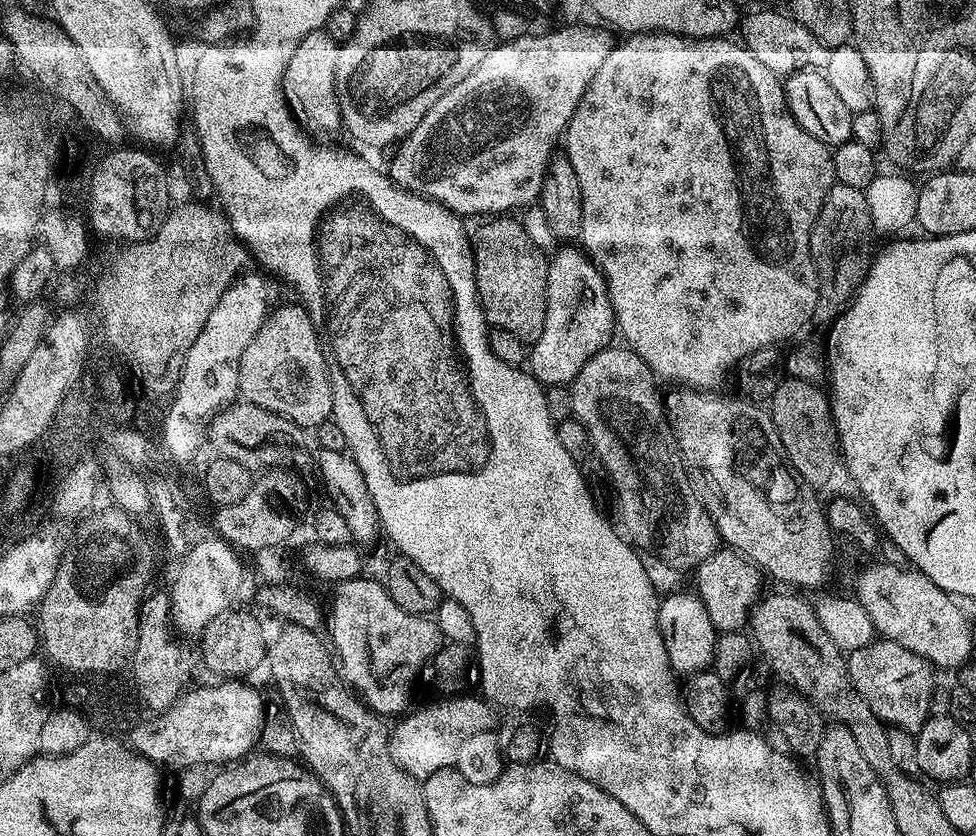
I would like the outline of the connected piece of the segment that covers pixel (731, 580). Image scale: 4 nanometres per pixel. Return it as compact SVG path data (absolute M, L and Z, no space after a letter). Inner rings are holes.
M724 546L701 562L694 569L694 576L696 576L695 595L700 597L702 606L706 606L706 614L710 614L710 622L717 633L741 631L749 623L752 610L762 596L760 569L739 552L733 552L731 548Z

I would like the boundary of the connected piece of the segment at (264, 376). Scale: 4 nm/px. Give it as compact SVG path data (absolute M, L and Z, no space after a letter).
M293 302L285 308L278 308L269 315L262 330L254 334L254 342L246 346L246 354L242 354L238 370L240 396L247 403L294 422L301 430L316 428L332 415L332 383L328 377L328 363L320 345L320 335L316 333L316 327L312 325L308 311L299 303Z

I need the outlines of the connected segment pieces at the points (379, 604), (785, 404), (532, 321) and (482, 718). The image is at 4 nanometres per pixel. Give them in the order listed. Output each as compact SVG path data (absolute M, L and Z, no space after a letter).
M364 579L335 585L332 613L327 613L326 628L328 626L332 635L330 644L338 657L343 679L359 693L371 711L389 718L408 708L412 683L442 647L442 637L435 619L407 613L394 602L379 579Z
M781 379L773 392L770 411L792 471L817 493L836 494L841 491L840 483L848 480L848 468L840 455L840 436L832 425L832 408L825 389L816 387L820 386L810 380Z
M500 214L489 219L471 241L472 261L476 271L476 297L484 311L484 319L492 328L510 330L514 338L525 342L534 342L542 334L546 322L546 282L548 281L549 257L530 240L519 219L508 214Z
M462 694L412 714L407 713L389 733L391 756L404 772L423 782L440 769L455 767L465 741L480 732L497 729L497 709L483 697Z

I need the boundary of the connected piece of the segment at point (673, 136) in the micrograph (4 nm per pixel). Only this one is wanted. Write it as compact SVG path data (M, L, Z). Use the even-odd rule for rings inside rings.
M650 32L650 33L647 33L647 34L632 34L632 35L629 35L629 36L628 36L628 37L627 37L627 39L625 39L625 40L628 40L628 41L626 41L626 42L625 42L625 44L620 44L620 43L617 43L617 44L616 44L616 45L615 45L615 46L613 46L613 48L612 48L612 49L611 49L611 50L610 50L610 54L606 54L606 62L602 62L602 66L598 66L598 74L594 74L594 78L593 78L593 79L592 79L592 81L591 81L591 82L590 82L590 86L589 86L589 87L588 87L588 89L587 89L587 90L586 90L586 91L585 91L585 92L584 92L584 93L582 93L582 95L580 95L580 97L579 97L579 98L580 98L580 101L579 101L579 102L578 102L578 106L577 106L577 107L576 107L576 109L575 109L575 110L574 110L574 114L573 114L573 115L572 115L572 121L570 121L570 122L569 122L569 123L568 123L568 130L567 130L567 133L566 133L566 135L565 135L565 136L564 136L564 137L563 137L563 140L562 140L562 144L563 144L563 147L565 147L565 146L566 146L566 147L568 147L568 151L566 151L566 157L567 157L567 160L568 160L568 162L569 162L569 164L570 164L570 166L572 166L572 167L573 167L573 168L574 168L574 172L575 172L575 174L577 174L577 178L578 178L578 186L579 186L579 187L580 187L580 189L581 189L581 190L582 190L582 234L581 234L581 235L580 235L580 238L579 238L579 243L580 243L580 244L581 244L581 245L582 245L582 248L583 248L583 251L584 251L584 252L585 252L585 253L586 253L586 255L587 255L587 257L588 257L588 259L589 259L589 260L591 260L591 261L592 261L592 263L593 263L593 264L595 264L595 265L596 265L596 267L597 267L597 268L599 268L599 269L600 269L600 273L601 273L601 275L603 275L603 276L604 276L604 282L605 282L605 284L606 284L606 286L607 286L607 287L608 287L608 297L609 297L609 298L610 298L610 302L611 302L611 303L612 303L612 314L613 314L613 317L614 317L614 324L615 324L615 327L616 327L616 328L617 328L617 329L618 329L618 332L619 332L619 335L620 335L620 332L621 332L621 334L622 334L622 335L624 335L624 340L623 340L623 343L624 343L624 344L625 344L625 345L627 345L627 347L629 347L629 348L631 348L631 349L632 349L632 351L633 351L633 352L636 352L636 353L637 353L637 354L638 354L638 355L639 355L639 356L641 356L641 358L642 358L642 359L644 359L644 360L645 360L645 362L647 362L647 363L648 363L648 366L649 366L649 368L651 368L651 369L652 369L652 371L653 371L653 373L655 373L655 375L656 375L656 376L657 376L657 377L660 377L660 378L663 378L663 376L665 376L665 378L666 378L666 379L668 379L668 380L672 380L672 381L668 381L668 382L675 382L675 383L676 383L676 384L677 384L677 385L680 385L680 386L687 386L687 387L690 387L690 388L702 388L702 389L705 389L705 390L712 390L712 389L715 389L715 388L716 388L716 387L717 387L717 385L719 385L719 384L716 384L716 383L718 383L718 382L719 382L719 380L720 380L720 378L721 378L721 377L722 377L722 376L723 376L723 374L724 374L724 368L730 368L730 369L733 369L733 368L734 368L734 367L735 367L735 366L736 366L736 365L737 365L737 364L739 364L739 363L740 363L740 360L742 360L742 359L744 359L744 358L746 358L746 356L747 356L747 355L752 355L752 354L754 354L754 352L755 352L755 351L758 351L758 350L762 350L762 349L763 349L763 348L770 348L770 347L773 347L773 346L776 346L776 345L779 345L779 343L778 343L778 342L779 342L779 340L788 340L788 339L789 339L789 340L788 340L788 341L791 341L791 340L792 340L792 339L793 339L793 338L796 338L796 337L792 337L792 338L791 338L791 336L796 336L796 335L798 335L798 334L799 334L799 332L800 332L800 331L802 331L802 330L803 330L803 328L804 328L804 327L806 327L806 326L807 326L807 324L808 324L808 323L810 323L810 322L811 322L811 320L812 320L812 315L814 315L814 314L815 314L815 312L816 312L816 307L818 307L818 306L820 306L820 307L821 307L821 304L822 304L822 301L821 301L821 299L820 299L820 283L819 283L819 282L818 282L818 274L817 274L817 273L816 273L816 263L814 263L814 261L813 261L813 260L812 260L812 251L811 251L811 250L810 250L810 234L811 234L811 233L812 233L812 227L813 227L813 226L814 226L814 222L815 222L815 221L816 221L816 219L817 219L817 218L818 218L818 214L819 214L819 213L820 213L820 211L821 211L821 210L822 210L822 202L823 202L823 201L824 201L824 199L825 199L825 198L826 198L826 194L827 194L827 193L828 193L828 191L830 191L830 190L831 190L831 188L832 188L832 186L833 186L833 184L835 184L835 183L837 183L837 179L836 179L836 171L835 171L835 170L834 170L834 162L833 162L833 161L832 161L832 154L833 154L833 149L832 149L832 148L831 148L831 147L829 147L829 145L827 145L827 144L824 144L824 143L822 143L822 142L821 142L821 140L819 140L819 139L818 139L818 138L814 138L814 137L813 137L813 136L811 136L811 135L810 135L810 134L806 134L806 130L802 130L802 129L801 129L801 128L800 128L800 127L799 127L799 126L798 126L798 122L797 122L797 121L796 121L796 120L795 120L795 119L794 119L794 117L793 117L793 116L792 116L792 115L790 115L790 114L789 114L789 112L788 112L788 104L787 104L787 103L786 103L786 101L785 101L785 100L784 100L784 85L783 85L783 83L782 83L782 80L781 80L781 77L779 77L779 76L777 76L777 75L776 75L776 73L775 73L775 72L771 72L771 71L770 71L770 70L766 70L766 66L762 66L762 62L758 62L758 58L754 58L754 54L750 54L750 50L749 50L749 49L748 49L748 48L745 48L745 47L744 47L744 45L743 45L743 44L741 44L741 43L739 43L739 42L733 42L733 44L731 44L731 42L730 42L730 41L728 41L728 38L693 38L693 37L690 37L690 36L673 36L673 35L672 35L672 33L671 33L671 32Z

